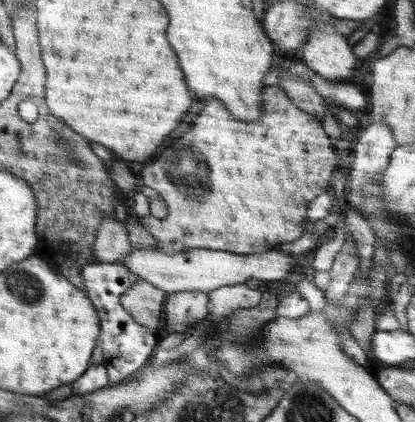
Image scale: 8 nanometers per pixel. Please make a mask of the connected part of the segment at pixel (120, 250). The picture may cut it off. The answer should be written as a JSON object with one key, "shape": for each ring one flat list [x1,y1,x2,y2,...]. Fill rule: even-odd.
{"shape":[[114,214,103,216,93,244,94,256,100,262,124,264,132,250,129,232]]}

